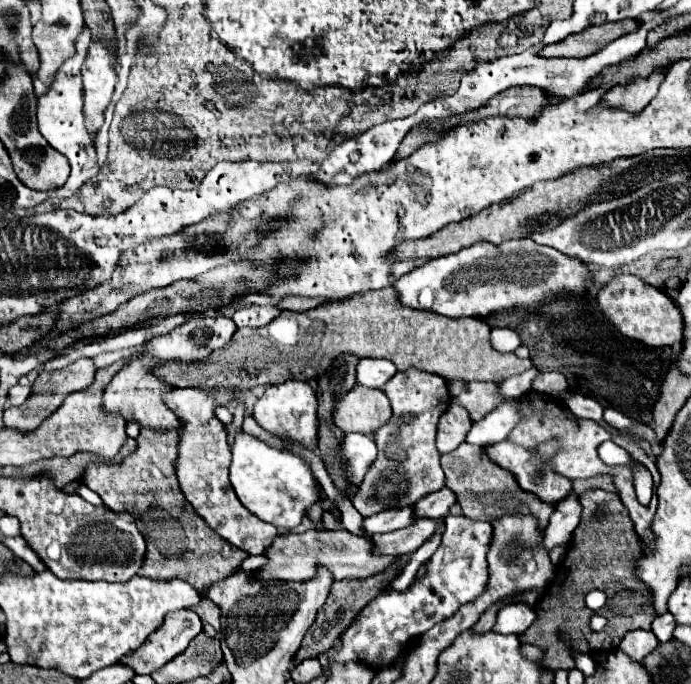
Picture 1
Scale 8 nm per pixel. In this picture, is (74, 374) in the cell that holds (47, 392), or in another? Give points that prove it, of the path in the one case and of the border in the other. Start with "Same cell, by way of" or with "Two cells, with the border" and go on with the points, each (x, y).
Same cell, by way of (59, 386)

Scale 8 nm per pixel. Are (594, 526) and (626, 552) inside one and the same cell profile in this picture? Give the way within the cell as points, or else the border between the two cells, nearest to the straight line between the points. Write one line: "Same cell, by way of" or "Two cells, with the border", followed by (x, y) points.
Same cell, by way of (607, 544)

